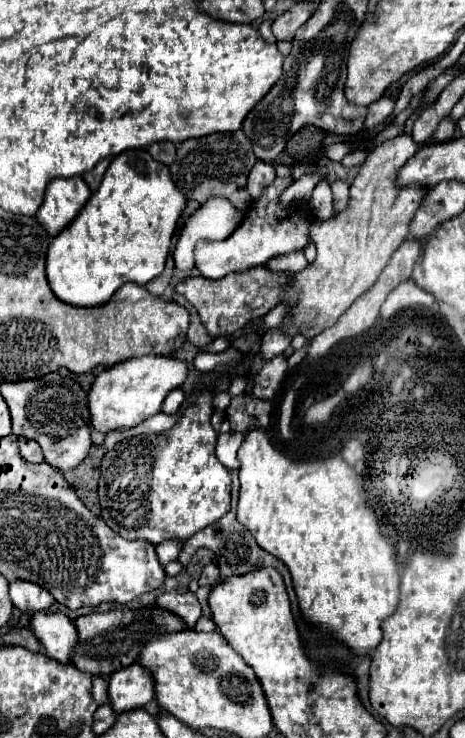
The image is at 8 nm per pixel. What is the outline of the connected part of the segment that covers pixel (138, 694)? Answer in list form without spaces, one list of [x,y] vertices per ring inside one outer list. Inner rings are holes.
[[[135,662],[125,670],[117,670],[117,674],[109,680],[109,702],[117,712],[133,710],[145,706],[155,698],[155,682],[153,674]]]

